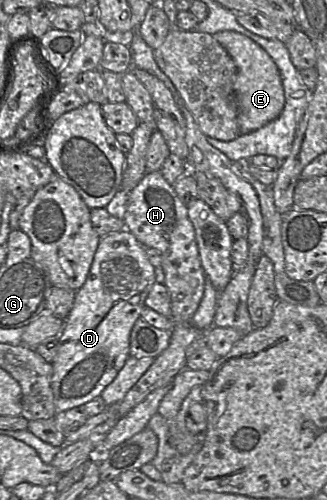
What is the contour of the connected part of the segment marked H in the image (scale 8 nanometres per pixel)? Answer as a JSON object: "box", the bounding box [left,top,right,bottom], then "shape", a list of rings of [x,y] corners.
{"box":[123,172,207,323],"shape":[[[160,172],[147,173],[126,195],[123,221],[125,228],[144,247],[154,248],[162,256],[164,285],[171,296],[169,318],[174,323],[191,322],[203,298],[207,277],[201,265],[195,229],[188,217],[187,206]]]}

